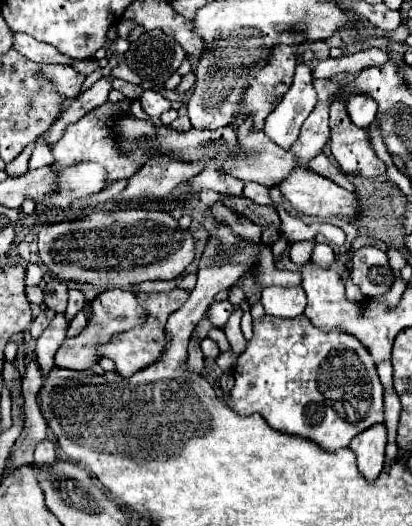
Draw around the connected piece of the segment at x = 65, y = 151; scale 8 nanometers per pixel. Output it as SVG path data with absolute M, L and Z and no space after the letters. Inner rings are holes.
M125 98L123 102L117 102L117 104L111 104L111 102L105 102L101 104L97 110L85 114L79 122L75 124L69 124L61 136L59 142L55 142L51 146L51 154L55 158L55 162L49 166L53 172L61 172L69 166L77 166L81 162L97 162L105 168L107 172L107 180L105 180L105 186L103 188L109 188L115 180L127 180L131 178L141 166L137 166L133 160L129 158L121 158L121 152L117 150L117 146L113 144L113 134L109 134L111 130L111 122L115 116L119 114L129 114L129 100Z

